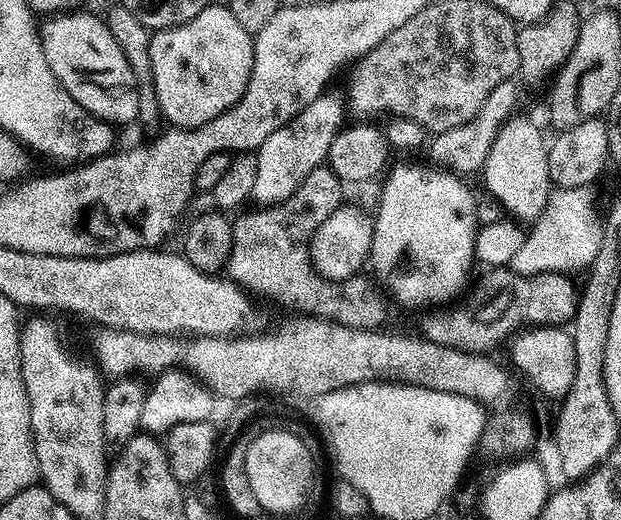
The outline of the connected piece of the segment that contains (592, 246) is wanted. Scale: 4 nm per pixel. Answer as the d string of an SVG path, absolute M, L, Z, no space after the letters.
M588 185L554 189L544 211L529 228L524 243L520 243L520 251L512 255L509 268L527 279L534 279L539 275L566 275L562 273L585 270L591 265L600 247L603 227L600 209L598 213L598 205L594 202L594 191Z

